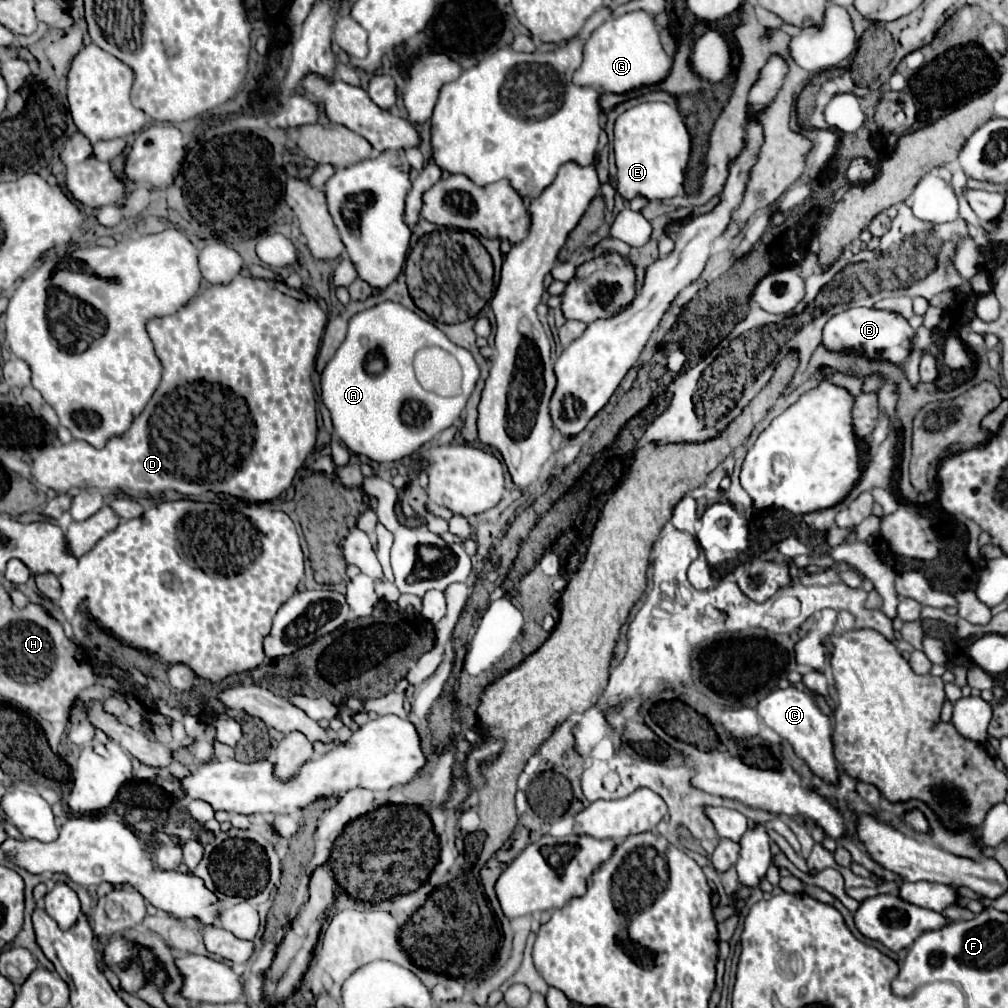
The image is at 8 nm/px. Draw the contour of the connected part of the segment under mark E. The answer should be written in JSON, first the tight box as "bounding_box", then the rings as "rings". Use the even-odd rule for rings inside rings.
{"bounding_box":[615,102,691,200],"rings":[[[643,102],[625,110],[615,120],[617,192],[631,200],[637,194],[649,200],[673,198],[683,190],[685,168],[691,150],[691,136],[677,108],[667,102]]]}

